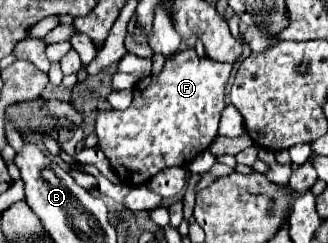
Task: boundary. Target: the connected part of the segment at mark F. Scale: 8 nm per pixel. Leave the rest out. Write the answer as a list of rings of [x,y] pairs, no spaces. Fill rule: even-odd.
[[[193,48],[181,50],[165,60],[159,74],[139,80],[133,88],[133,102],[127,110],[105,110],[95,118],[97,148],[107,156],[113,172],[123,186],[135,188],[147,184],[155,174],[171,166],[187,166],[197,154],[205,152],[217,136],[221,112],[225,108],[225,86],[231,74],[231,64],[219,64],[207,56],[197,56]]]

